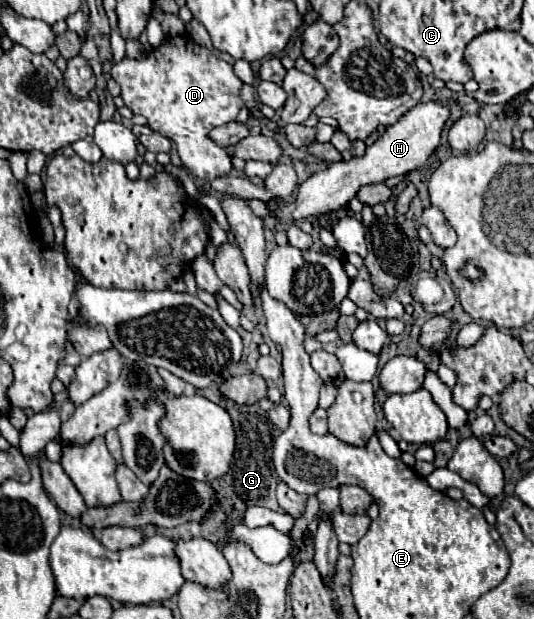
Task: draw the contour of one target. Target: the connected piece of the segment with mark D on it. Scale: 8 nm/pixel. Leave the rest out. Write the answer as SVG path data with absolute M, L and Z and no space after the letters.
M179 35L167 37L141 59L123 59L115 63L111 77L119 83L125 105L135 115L147 117L153 131L175 143L183 165L197 179L213 181L231 171L231 155L209 137L209 131L217 125L235 121L243 107L239 97L243 81L235 75L233 65L195 43L189 35Z

